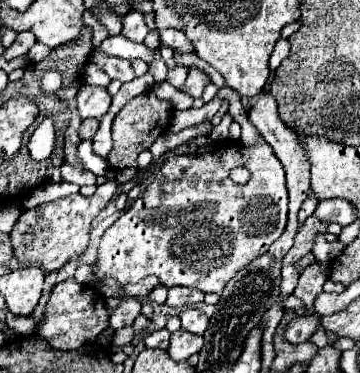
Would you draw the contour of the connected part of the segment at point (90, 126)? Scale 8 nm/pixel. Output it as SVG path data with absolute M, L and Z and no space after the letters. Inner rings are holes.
M86 119L86 121L82 121L82 125L80 125L80 139L84 141L84 139L94 139L94 135L96 135L96 131L98 131L98 119Z

